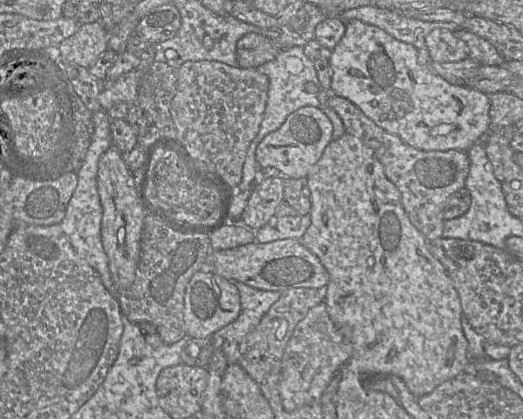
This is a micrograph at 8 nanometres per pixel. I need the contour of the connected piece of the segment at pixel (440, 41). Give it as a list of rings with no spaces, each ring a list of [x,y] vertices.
[[[436,28],[426,36],[425,43],[432,61],[459,62],[468,58],[467,46],[454,31]]]

